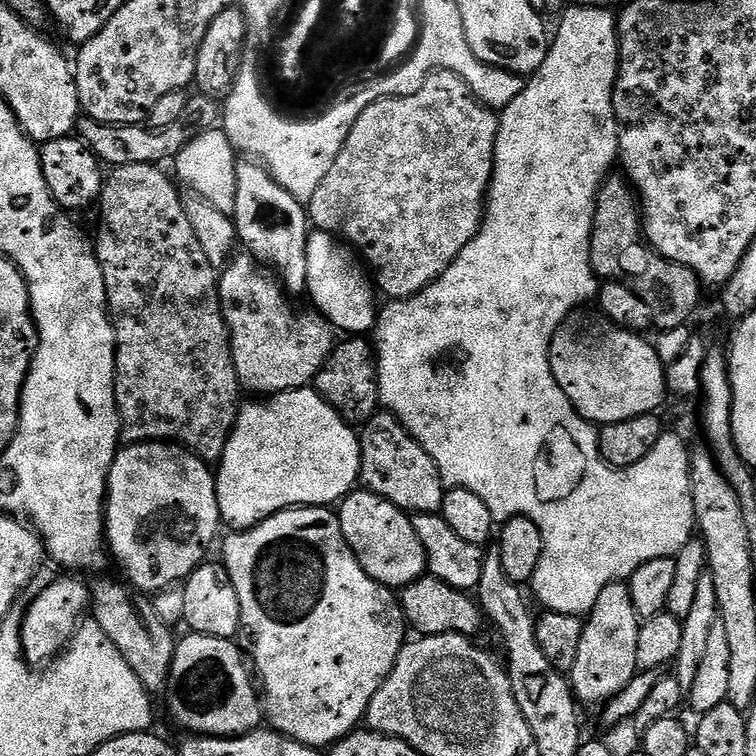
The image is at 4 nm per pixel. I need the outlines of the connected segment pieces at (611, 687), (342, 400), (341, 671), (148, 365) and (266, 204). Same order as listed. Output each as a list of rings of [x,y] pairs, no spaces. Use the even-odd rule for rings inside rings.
[[[627,583],[608,584],[586,617],[578,658],[570,673],[572,691],[579,703],[603,706],[618,695],[637,674],[638,634],[641,619],[634,610]]]
[[[344,338],[332,350],[332,357],[317,374],[314,387],[320,397],[338,413],[346,423],[363,426],[381,407],[380,387],[376,377],[376,353],[373,345],[364,338]]]
[[[301,506],[299,508],[287,508],[285,512],[279,512],[274,514],[270,518],[266,518],[260,524],[255,524],[252,528],[245,528],[243,530],[233,531],[232,536],[225,535],[224,540],[224,557],[222,557],[222,563],[224,569],[230,574],[230,582],[234,582],[234,590],[238,594],[238,606],[240,607],[240,622],[243,628],[243,631],[246,633],[249,632],[252,635],[252,656],[256,659],[256,668],[260,671],[260,680],[259,683],[262,685],[262,704],[266,709],[266,720],[268,720],[273,729],[279,732],[281,736],[288,736],[292,740],[297,740],[300,744],[306,744],[309,748],[314,748],[317,750],[327,749],[329,746],[336,743],[337,740],[343,740],[349,732],[353,731],[357,727],[356,724],[365,719],[368,714],[368,707],[370,702],[374,698],[374,694],[378,694],[378,690],[382,686],[382,682],[390,674],[390,670],[394,666],[394,662],[398,658],[401,648],[404,647],[406,643],[406,637],[404,637],[404,632],[406,633],[406,621],[404,619],[404,609],[400,606],[400,601],[398,599],[397,593],[393,589],[385,588],[384,585],[380,584],[374,578],[370,578],[370,574],[366,574],[366,570],[362,570],[362,566],[358,562],[358,558],[350,550],[350,546],[346,542],[346,538],[342,534],[342,526],[340,525],[339,515],[331,507],[328,506]]]
[[[127,164],[112,168],[107,173],[98,201],[100,233],[94,236],[94,247],[98,262],[102,266],[102,278],[106,282],[108,315],[112,317],[112,328],[116,332],[116,405],[120,411],[122,440],[125,445],[171,442],[196,453],[205,462],[216,462],[224,452],[228,436],[236,424],[236,415],[241,410],[242,385],[232,361],[232,337],[228,334],[228,324],[220,309],[218,269],[212,265],[210,258],[206,258],[202,242],[198,242],[198,234],[194,234],[194,226],[190,226],[190,218],[186,218],[184,197],[177,181],[169,173],[168,177],[164,170],[154,164]]]
[[[244,158],[236,165],[238,174],[238,202],[234,202],[232,219],[236,222],[239,243],[257,262],[271,266],[281,285],[289,293],[303,293],[308,287],[306,270],[306,246],[310,235],[307,207],[278,184],[267,168],[255,159]],[[268,264],[273,264],[268,265]],[[292,291],[292,292],[291,292]]]

